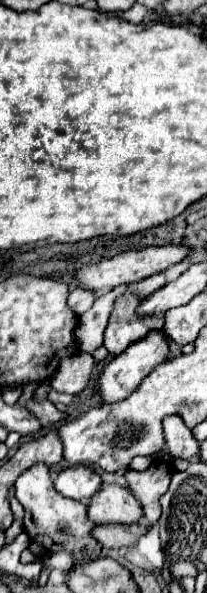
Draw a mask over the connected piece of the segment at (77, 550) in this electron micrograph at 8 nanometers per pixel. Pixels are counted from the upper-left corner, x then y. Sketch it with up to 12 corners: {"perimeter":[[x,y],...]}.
{"perimeter":[[48,467],[16,479],[28,535],[84,561],[96,541],[86,505],[62,497]]}

